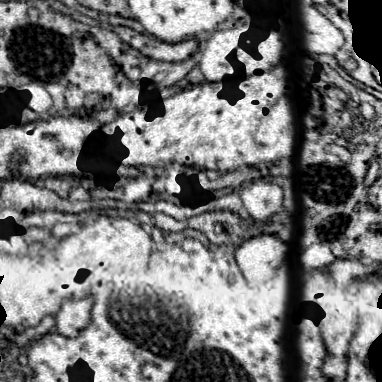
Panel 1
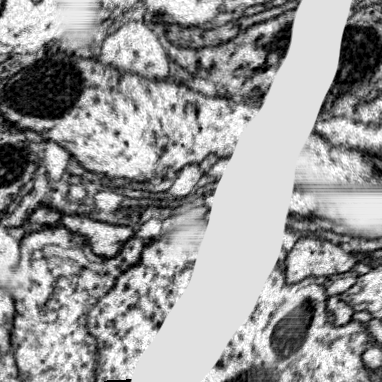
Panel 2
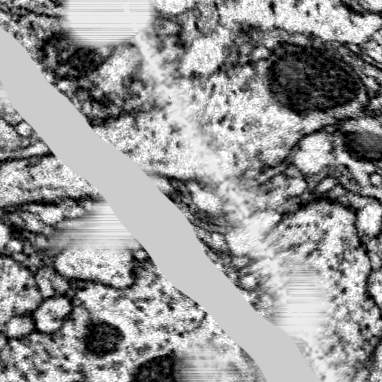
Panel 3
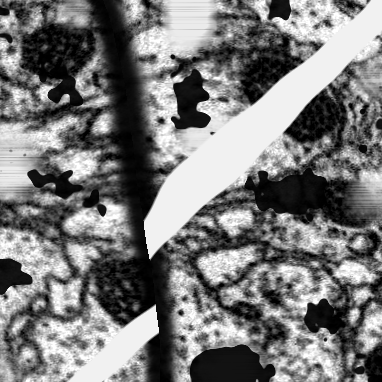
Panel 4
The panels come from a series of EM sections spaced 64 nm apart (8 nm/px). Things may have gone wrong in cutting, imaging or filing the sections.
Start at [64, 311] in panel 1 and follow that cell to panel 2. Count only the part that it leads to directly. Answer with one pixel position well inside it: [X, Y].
[339, 314]

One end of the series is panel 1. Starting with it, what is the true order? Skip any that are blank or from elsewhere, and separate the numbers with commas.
1, 4, 2, 3

